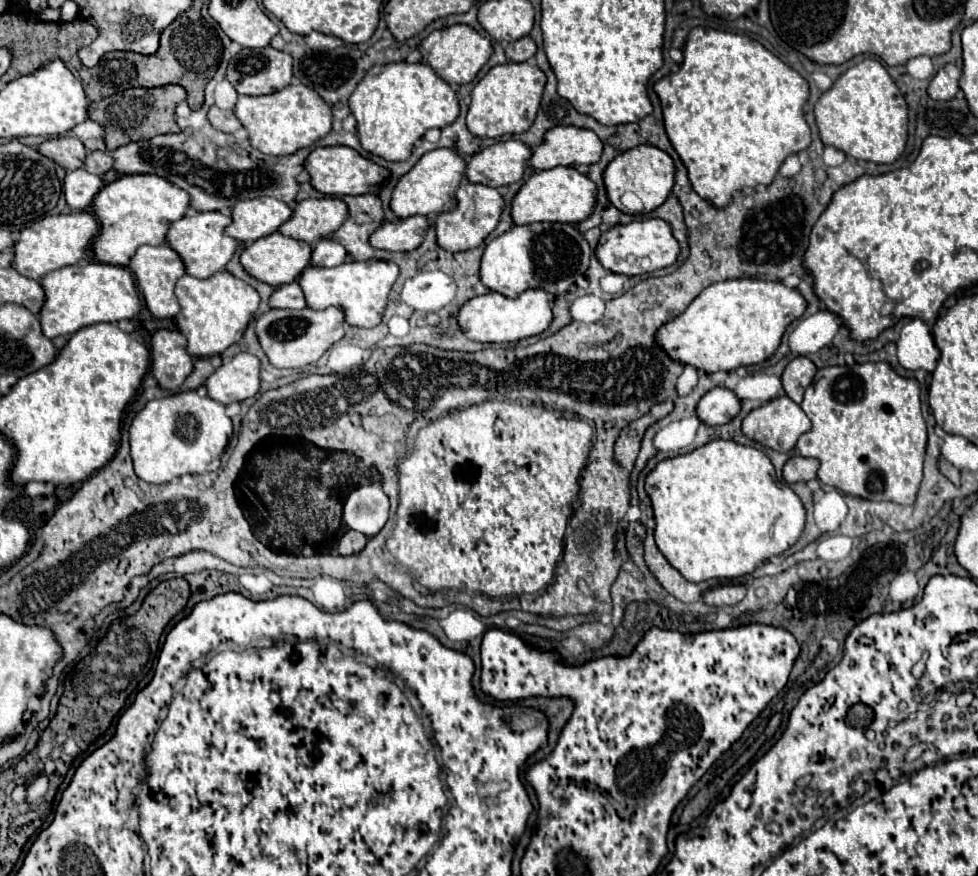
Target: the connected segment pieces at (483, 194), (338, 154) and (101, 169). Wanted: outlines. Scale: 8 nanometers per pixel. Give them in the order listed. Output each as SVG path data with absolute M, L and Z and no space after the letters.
M461 182L461 186L455 192L457 208L451 212L441 212L435 220L435 234L439 248L447 252L465 252L471 248L477 248L497 226L499 216L503 212L503 198L499 190L483 186L483 184L471 184Z
M327 146L327 148L315 148L307 160L305 160L305 170L311 176L311 186L327 196L345 196L345 194L367 194L377 190L385 178L389 176L389 170L373 164L371 160L363 158L359 152L347 146Z
M87 152L85 156L85 164L83 168L91 174L97 174L97 176L103 176L109 168L113 168L113 158L107 154L107 152Z

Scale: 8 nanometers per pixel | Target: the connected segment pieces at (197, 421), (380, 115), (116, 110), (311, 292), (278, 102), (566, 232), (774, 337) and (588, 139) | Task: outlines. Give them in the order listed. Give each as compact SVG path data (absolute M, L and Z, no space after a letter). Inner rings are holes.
M195 390L179 392L175 396L165 396L149 400L131 420L129 426L129 446L135 474L149 484L165 484L183 474L203 474L219 468L219 458L227 446L227 440L233 432L231 420L225 414L225 406L215 402L209 396L199 396Z
M383 64L373 66L349 98L351 114L357 120L359 142L365 152L385 160L407 160L417 140L429 128L443 128L459 114L457 94L425 64Z
M169 84L159 88L131 88L121 94L103 98L101 102L89 104L89 120L97 122L105 130L105 146L107 150L115 150L129 142L149 140L157 134L173 134L179 132L175 122L175 106L187 98L181 86Z
M367 260L367 262L343 262L333 268L307 266L305 272L297 276L297 284L303 290L305 302L309 308L325 310L329 306L335 306L345 312L347 324L361 326L361 328L373 328L383 318L387 296L397 276L399 276L399 268L393 262Z
M289 84L267 96L239 96L235 116L249 132L251 146L271 156L285 156L297 152L299 148L307 148L331 130L329 106L315 90L303 84Z
M535 222L525 226L513 226L505 234L493 238L481 258L481 282L507 298L517 298L529 288L541 288L553 296L565 294L577 276L583 276L589 268L589 244L583 234L571 224Z
M735 278L711 284L687 310L657 330L657 344L679 364L695 366L707 374L731 372L739 366L761 364L779 346L785 328L807 308L803 296L781 282Z
M555 126L545 132L545 140L533 148L527 164L535 170L555 166L589 166L599 160L603 150L601 140L591 130L575 126Z

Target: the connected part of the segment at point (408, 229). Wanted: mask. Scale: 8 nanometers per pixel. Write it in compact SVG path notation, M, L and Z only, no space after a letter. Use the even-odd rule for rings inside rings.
M409 216L397 222L383 222L371 236L369 244L377 250L409 252L415 250L427 232L429 224L425 216Z

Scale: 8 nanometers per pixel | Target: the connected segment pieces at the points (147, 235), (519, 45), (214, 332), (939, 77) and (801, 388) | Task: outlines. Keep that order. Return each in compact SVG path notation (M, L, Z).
M123 174L111 184L103 186L93 200L93 212L99 222L99 234L91 248L99 262L127 266L129 258L143 244L161 246L171 222L183 218L189 208L189 196L175 184L153 174Z
M523 36L523 38L507 44L507 48L505 48L505 56L509 62L527 62L535 56L535 52L537 52L537 46L529 36Z
M217 272L205 280L197 280L185 274L175 284L175 296L181 306L181 312L175 316L175 320L179 332L187 338L187 352L193 358L221 354L227 346L239 342L249 320L253 318L253 312L259 306L259 294L229 272Z
M947 64L943 66L929 82L929 88L927 88L927 94L933 98L933 100L951 100L955 96L955 92L959 90L959 80L961 76L961 70L955 66L955 64Z
M799 356L799 358L791 360L791 362L785 366L783 376L781 376L785 394L787 394L793 402L799 404L799 402L803 400L803 394L805 394L807 386L809 386L811 380L813 380L811 374L815 374L815 372L817 372L817 368L815 368L815 364L813 364L813 368L811 368L811 360L809 360L809 358Z

